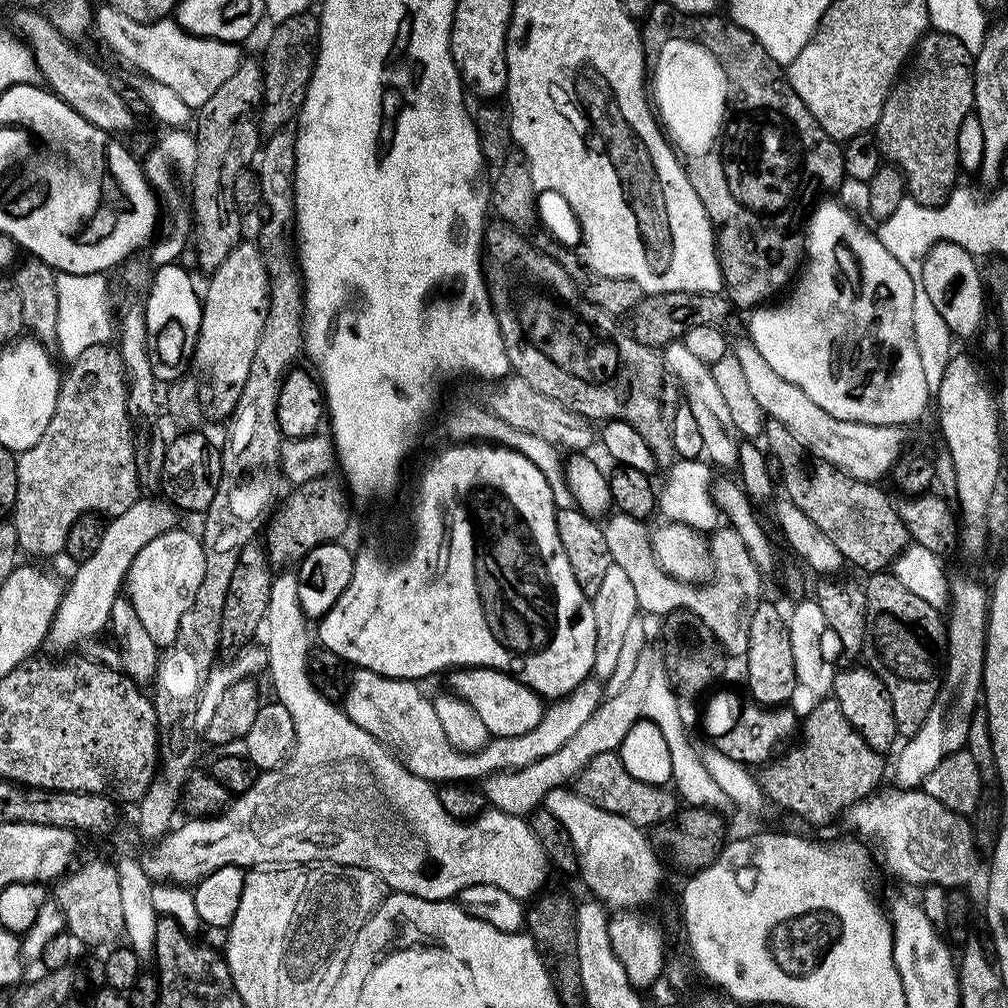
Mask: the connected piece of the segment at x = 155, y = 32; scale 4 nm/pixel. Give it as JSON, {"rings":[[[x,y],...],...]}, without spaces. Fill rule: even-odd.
{"rings":[[[172,18],[152,22],[156,28],[148,28],[148,56],[144,56],[144,52],[140,52],[140,56],[132,56],[132,60],[136,60],[132,68],[137,69],[138,65],[144,64],[144,69],[148,68],[144,76],[152,72],[149,80],[170,86],[186,106],[199,110],[206,102],[210,102],[210,97],[218,91],[218,86],[222,86],[222,82],[226,82],[226,78],[230,78],[230,74],[238,70],[242,59],[241,45],[195,36]]]}

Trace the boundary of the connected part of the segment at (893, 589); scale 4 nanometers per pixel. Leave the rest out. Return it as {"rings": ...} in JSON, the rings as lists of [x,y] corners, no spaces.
{"rings":[[[891,571],[873,572],[867,577],[868,584],[863,585],[866,598],[866,634],[862,656],[865,656],[867,667],[872,669],[882,686],[886,686],[886,694],[890,694],[890,706],[894,706],[894,722],[897,733],[901,737],[910,738],[926,722],[926,714],[934,706],[934,698],[938,698],[940,681],[944,678],[944,661],[948,650],[948,634],[946,620],[941,609],[930,606],[930,602],[922,602],[918,594],[913,594],[898,582]]]}

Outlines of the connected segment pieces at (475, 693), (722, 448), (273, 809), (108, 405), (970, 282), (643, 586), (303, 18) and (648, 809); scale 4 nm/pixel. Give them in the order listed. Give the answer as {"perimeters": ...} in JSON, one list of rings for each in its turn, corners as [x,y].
{"perimeters":[[[[466,668],[451,673],[451,691],[464,700],[486,722],[493,737],[526,734],[544,717],[545,701],[534,690],[507,671],[498,668]]],[[[675,340],[665,345],[662,350],[662,363],[665,371],[677,382],[685,404],[698,426],[701,435],[703,455],[715,467],[733,469],[739,460],[740,435],[734,426],[730,409],[719,391],[718,382],[714,381],[711,365],[699,361],[682,340]]],[[[282,570],[273,575],[272,585],[270,586],[270,606],[264,615],[266,632],[268,628],[268,644],[266,643],[268,666],[266,676],[272,679],[272,688],[276,691],[275,699],[282,706],[286,706],[286,710],[290,710],[290,718],[294,718],[296,746],[285,763],[278,768],[261,771],[257,775],[254,786],[250,786],[250,790],[239,793],[220,815],[188,818],[185,819],[186,822],[181,828],[173,827],[168,835],[153,847],[156,849],[149,854],[148,860],[143,861],[145,871],[160,882],[171,882],[177,886],[195,886],[199,884],[203,876],[208,876],[222,866],[238,866],[245,870],[251,870],[257,866],[312,866],[319,862],[324,866],[365,868],[374,874],[378,874],[385,886],[391,889],[392,892],[410,894],[412,897],[425,898],[426,901],[451,900],[457,897],[459,892],[465,889],[466,886],[490,885],[492,880],[468,880],[468,868],[472,868],[472,864],[484,864],[484,860],[488,860],[488,856],[484,856],[484,852],[480,852],[480,844],[484,844],[484,840],[492,840],[492,836],[504,836],[504,832],[508,832],[508,828],[516,828],[516,816],[497,809],[486,808],[470,821],[456,820],[442,808],[439,793],[433,783],[410,772],[406,764],[396,757],[396,753],[391,748],[388,748],[382,742],[378,742],[378,738],[374,738],[374,734],[366,734],[366,730],[362,730],[362,726],[358,726],[353,722],[337,701],[335,704],[334,701],[327,700],[323,696],[324,692],[317,687],[315,679],[313,679],[309,671],[309,621],[306,619],[302,606],[298,602],[298,575],[295,571],[288,571],[292,570]]],[[[108,344],[90,346],[90,350],[82,350],[82,354],[78,354],[78,358],[71,361],[67,367],[68,372],[66,368],[60,381],[58,402],[54,406],[54,418],[50,418],[50,426],[46,426],[45,432],[42,433],[42,438],[38,438],[38,442],[34,442],[34,446],[30,446],[30,450],[21,452],[16,456],[16,502],[12,505],[10,523],[16,529],[16,542],[19,551],[23,555],[24,552],[28,556],[61,555],[66,546],[66,538],[70,534],[70,526],[74,526],[74,522],[79,516],[85,516],[87,512],[107,514],[109,517],[117,516],[126,510],[130,510],[130,506],[134,506],[134,502],[141,495],[142,476],[138,471],[138,460],[136,464],[136,444],[132,441],[133,417],[130,415],[128,406],[128,381],[124,374],[124,363],[119,351]]],[[[944,240],[924,253],[920,264],[918,283],[926,286],[930,302],[942,314],[942,322],[952,332],[953,337],[972,336],[981,331],[980,323],[984,320],[984,284],[980,281],[980,268],[976,265],[977,257],[962,246]]],[[[617,512],[606,521],[602,526],[606,548],[610,551],[612,563],[620,566],[629,575],[634,592],[638,597],[639,609],[643,613],[646,611],[650,614],[658,614],[658,616],[668,615],[680,608],[691,611],[694,604],[686,603],[686,600],[693,593],[693,589],[661,569],[652,553],[651,533],[647,523]]],[[[311,11],[299,12],[279,21],[273,28],[276,29],[269,34],[268,45],[262,55],[264,103],[260,109],[260,130],[264,134],[277,132],[299,113],[300,103],[304,101],[312,77],[312,68],[316,64],[314,49],[320,42],[320,18]]],[[[616,752],[598,754],[598,758],[590,761],[576,775],[574,791],[577,796],[594,802],[594,806],[602,806],[602,810],[610,810],[614,814],[626,818],[626,822],[634,822],[634,826],[645,830],[651,830],[657,824],[671,821],[678,812],[678,807],[676,808],[677,797],[667,787],[638,782],[638,778],[630,778],[626,766],[622,766]]]]}

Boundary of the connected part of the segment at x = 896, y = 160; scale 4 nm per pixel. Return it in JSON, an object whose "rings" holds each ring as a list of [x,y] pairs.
{"rings":[[[932,30],[920,41],[910,63],[901,71],[896,83],[892,85],[892,92],[882,106],[882,114],[874,129],[881,157],[889,165],[899,168],[900,173],[904,175],[907,195],[919,204],[943,205],[949,192],[957,187],[956,172],[961,171],[958,130],[961,129],[962,120],[973,111],[976,98],[975,81],[973,53],[968,52],[966,46],[958,42],[958,38]]]}

